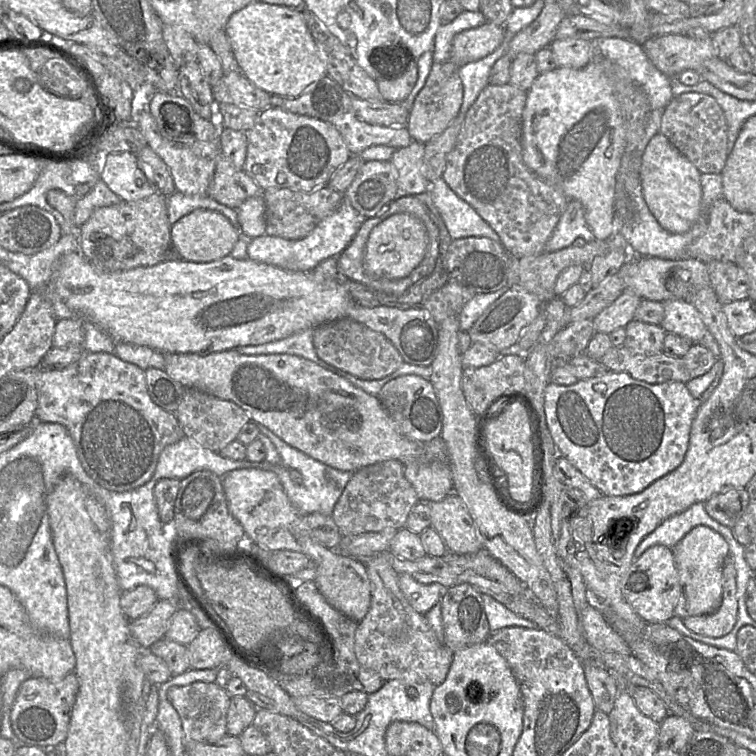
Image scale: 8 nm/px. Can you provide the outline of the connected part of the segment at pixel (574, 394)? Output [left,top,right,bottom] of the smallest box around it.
[544,371,700,496]

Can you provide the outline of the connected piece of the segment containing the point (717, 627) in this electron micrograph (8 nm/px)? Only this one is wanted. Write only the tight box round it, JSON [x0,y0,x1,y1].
[683,555,736,637]

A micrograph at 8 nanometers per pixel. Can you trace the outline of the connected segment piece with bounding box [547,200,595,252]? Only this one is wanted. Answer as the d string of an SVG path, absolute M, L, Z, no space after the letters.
M570 200L547 243L551 243L553 247L550 248L550 252L554 252L560 250L562 246L571 247L579 238L589 242L594 240L595 236L585 220L582 204Z

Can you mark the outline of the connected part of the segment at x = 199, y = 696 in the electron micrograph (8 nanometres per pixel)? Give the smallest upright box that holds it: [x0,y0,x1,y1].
[169,682,231,747]

